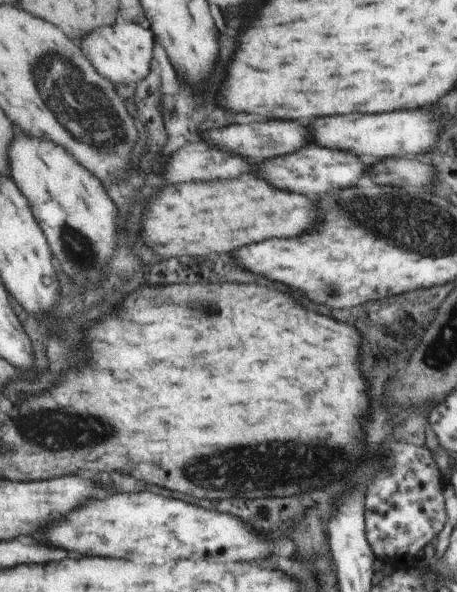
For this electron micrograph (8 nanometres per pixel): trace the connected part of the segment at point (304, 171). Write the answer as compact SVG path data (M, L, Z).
M309 144L303 150L285 154L281 158L269 159L257 166L257 174L269 184L273 184L275 188L305 194L305 196L317 196L317 194L325 194L331 190L353 186L367 172L369 172L369 166L363 166L363 162L357 158L355 153L315 146L315 144Z

